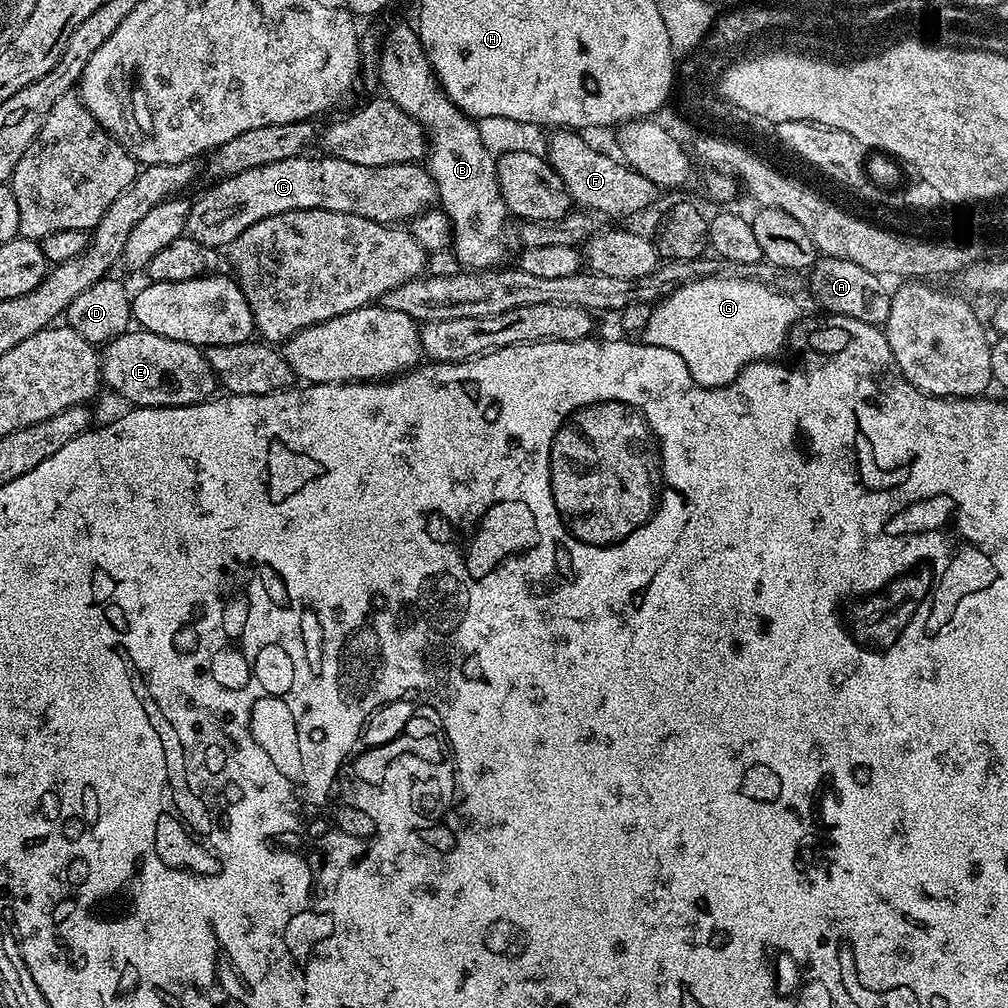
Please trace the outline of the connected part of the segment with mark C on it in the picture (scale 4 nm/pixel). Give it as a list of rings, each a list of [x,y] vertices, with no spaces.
[[[331,154],[312,155],[286,158],[286,162],[270,162],[270,166],[254,166],[254,170],[242,170],[242,174],[234,174],[225,180],[215,181],[209,192],[204,192],[197,200],[191,201],[187,235],[193,240],[202,242],[202,246],[224,250],[234,242],[234,238],[238,238],[238,234],[242,234],[242,230],[254,226],[254,222],[262,222],[262,218],[270,218],[274,214],[286,214],[290,210],[315,208],[334,210],[346,214],[358,214],[379,224],[396,226],[401,222],[412,221],[418,214],[428,211],[437,203],[436,183],[423,163],[358,166],[354,162],[346,162]]]

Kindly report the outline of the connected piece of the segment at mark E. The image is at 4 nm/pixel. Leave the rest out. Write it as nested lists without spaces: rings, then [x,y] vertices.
[[[129,330],[103,345],[100,352],[100,379],[105,389],[117,392],[122,399],[129,400],[129,405],[138,408],[177,408],[187,404],[202,404],[205,400],[213,399],[218,392],[216,375],[201,349],[143,330]]]

